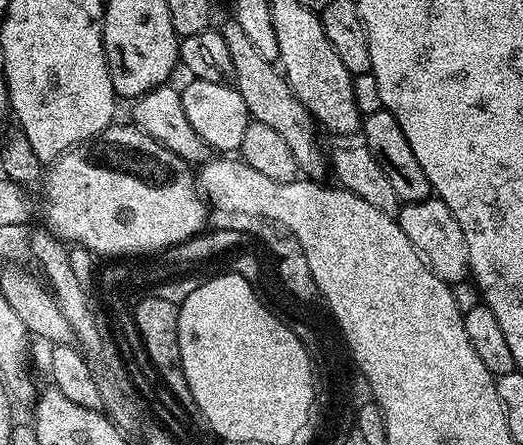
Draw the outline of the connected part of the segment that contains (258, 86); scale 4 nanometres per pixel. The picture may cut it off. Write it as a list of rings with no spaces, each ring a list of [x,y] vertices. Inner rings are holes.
[[[225,19],[224,24],[219,24],[218,30],[226,41],[226,49],[230,49],[230,61],[236,70],[234,86],[242,101],[246,101],[249,116],[255,122],[270,125],[270,129],[274,129],[285,139],[286,145],[290,145],[290,153],[294,153],[294,161],[301,176],[313,181],[327,180],[330,175],[330,159],[326,151],[320,148],[320,139],[316,136],[318,127],[312,116],[305,111],[296,94],[290,89],[281,68],[276,63],[266,61],[266,57],[258,53],[258,49],[246,38],[242,25],[238,25],[236,19]]]

